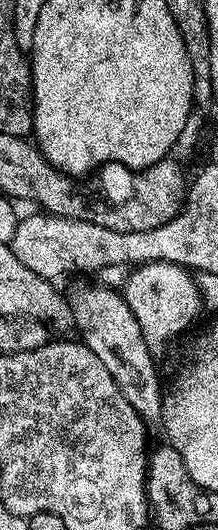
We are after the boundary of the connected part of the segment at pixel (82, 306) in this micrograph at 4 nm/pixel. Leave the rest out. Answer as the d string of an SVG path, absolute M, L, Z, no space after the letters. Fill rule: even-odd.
M79 285L75 289L75 294L70 294L69 304L75 320L74 332L79 332L78 336L81 338L82 344L87 345L89 351L93 351L93 355L97 355L97 359L101 359L101 363L105 363L105 369L115 380L115 387L119 390L123 400L135 408L136 413L143 418L144 422L158 422L163 415L161 381L159 385L159 377L155 374L155 365L151 362L153 354L147 348L145 339L141 335L141 327L137 323L133 311L128 307L122 292L115 290L114 293L113 290L106 289L103 285Z

